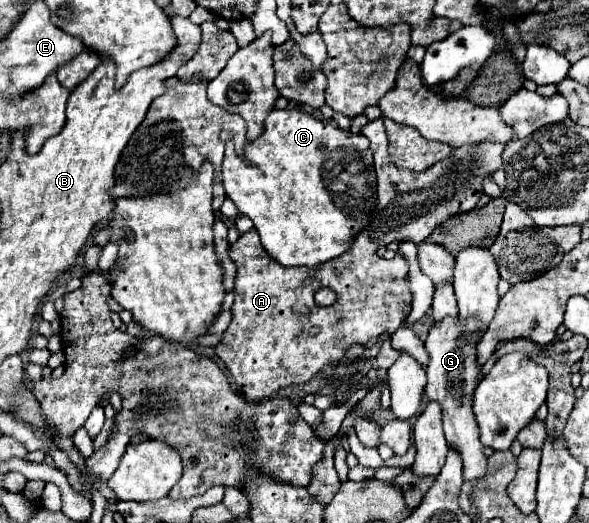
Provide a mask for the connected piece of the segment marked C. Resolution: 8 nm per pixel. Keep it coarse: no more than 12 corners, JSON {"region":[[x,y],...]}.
{"region":[[272,110],[222,180],[282,266],[372,220],[370,142]]}

